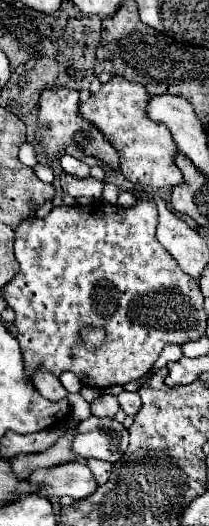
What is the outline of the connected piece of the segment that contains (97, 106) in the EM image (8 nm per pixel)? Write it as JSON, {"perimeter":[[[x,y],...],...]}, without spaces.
{"perimeter":[[[115,75],[111,81],[103,83],[97,93],[93,93],[85,103],[81,103],[79,113],[97,125],[107,141],[121,155],[121,173],[127,181],[137,187],[175,187],[183,183],[183,177],[175,165],[175,157],[179,149],[175,149],[175,141],[167,125],[159,125],[159,121],[149,121],[147,117],[147,101],[151,95],[145,93],[143,85],[135,85],[125,77]]]}

